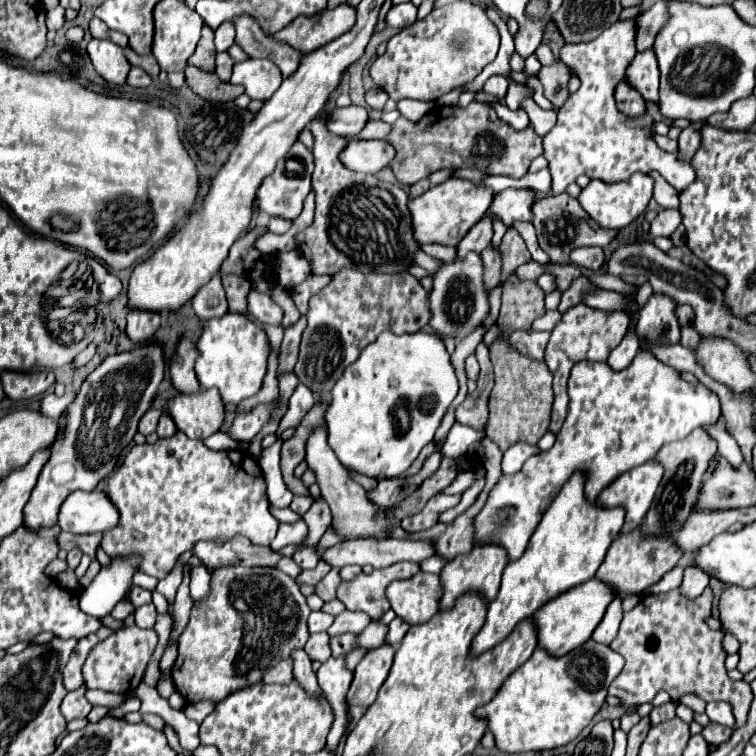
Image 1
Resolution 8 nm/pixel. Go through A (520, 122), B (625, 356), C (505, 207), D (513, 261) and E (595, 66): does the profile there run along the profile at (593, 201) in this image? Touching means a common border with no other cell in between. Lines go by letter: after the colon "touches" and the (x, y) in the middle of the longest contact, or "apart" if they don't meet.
A: apart
B: apart
C: apart
D: apart
E: touches (620, 180)

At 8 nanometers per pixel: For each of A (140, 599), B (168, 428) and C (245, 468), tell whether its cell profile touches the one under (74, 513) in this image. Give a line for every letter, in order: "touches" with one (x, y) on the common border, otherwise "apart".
A: apart
B: apart
C: touches (115, 506)

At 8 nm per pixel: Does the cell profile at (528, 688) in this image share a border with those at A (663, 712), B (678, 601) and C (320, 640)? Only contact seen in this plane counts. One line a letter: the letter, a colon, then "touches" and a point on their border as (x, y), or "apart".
A: apart
B: touches (621, 669)
C: apart

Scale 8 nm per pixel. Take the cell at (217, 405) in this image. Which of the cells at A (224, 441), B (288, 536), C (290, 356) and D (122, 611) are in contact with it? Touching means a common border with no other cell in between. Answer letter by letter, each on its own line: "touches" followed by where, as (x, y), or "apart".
A: touches (211, 435)
B: apart
C: apart
D: apart

